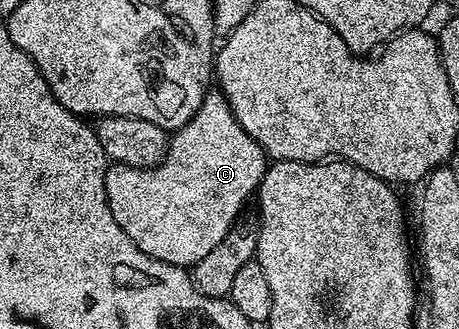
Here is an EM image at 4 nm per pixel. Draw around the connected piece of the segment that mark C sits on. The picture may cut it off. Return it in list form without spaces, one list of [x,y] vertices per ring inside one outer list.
[[[209,91],[202,99],[202,107],[181,129],[171,134],[168,142],[168,154],[152,169],[135,169],[130,165],[109,164],[104,182],[106,183],[106,199],[110,203],[110,211],[114,211],[114,219],[118,219],[118,227],[130,235],[132,242],[146,255],[158,259],[162,263],[170,263],[181,267],[191,267],[198,259],[206,259],[226,231],[235,223],[236,217],[245,212],[248,200],[253,200],[259,190],[260,180],[268,170],[270,158],[259,143],[246,135],[242,123],[234,119],[234,111],[230,111],[228,101],[219,91]]]

